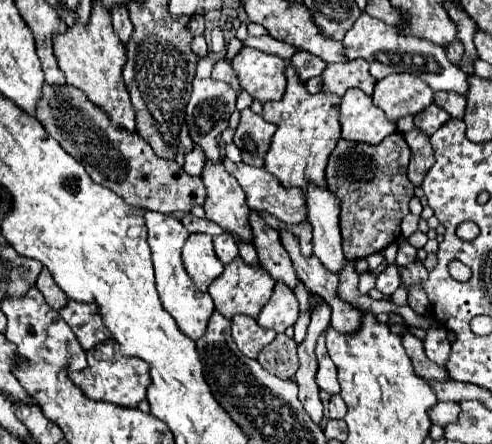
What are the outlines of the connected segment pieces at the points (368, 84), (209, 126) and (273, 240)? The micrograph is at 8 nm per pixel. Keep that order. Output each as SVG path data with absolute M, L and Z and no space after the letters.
M361 59L345 63L329 63L327 69L323 71L323 91L341 97L351 87L359 87L367 95L373 93L375 79L369 73L369 65Z
M195 79L193 81L193 93L187 103L187 127L191 139L205 151L205 155L211 161L219 161L219 135L229 127L229 117L235 111L237 91L223 81L213 79Z
M253 209L249 211L249 225L253 231L253 245L261 267L265 267L273 279L285 281L293 289L299 279L293 271L293 265L289 263L289 255L285 255L285 249L281 247L277 231L267 225L265 219Z

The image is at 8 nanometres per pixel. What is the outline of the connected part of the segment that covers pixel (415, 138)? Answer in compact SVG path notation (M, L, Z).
M411 129L403 133L407 145L411 147L411 161L407 167L407 177L413 185L421 185L421 179L429 171L429 167L435 163L433 147L429 143L429 135L425 135L421 129Z

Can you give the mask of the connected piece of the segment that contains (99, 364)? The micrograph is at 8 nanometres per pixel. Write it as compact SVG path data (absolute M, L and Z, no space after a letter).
M115 345L115 355L109 361L95 359L94 349L89 350L89 366L81 372L69 374L69 378L79 387L83 387L85 395L93 401L111 401L123 407L137 407L145 399L145 391L151 385L149 365L137 357L125 357Z

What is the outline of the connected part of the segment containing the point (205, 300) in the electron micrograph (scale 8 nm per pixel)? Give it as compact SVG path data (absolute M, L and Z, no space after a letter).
M145 211L145 223L149 229L149 245L151 245L151 253L153 253L153 267L155 267L155 279L157 279L157 293L159 299L163 303L163 309L175 319L177 327L193 341L201 339L207 323L211 319L211 313L215 311L213 307L213 299L207 293L201 293L191 277L187 275L183 261L181 261L181 247L187 241L189 233L185 231L183 223L173 217L173 215L165 215L165 213L155 213L155 211Z

